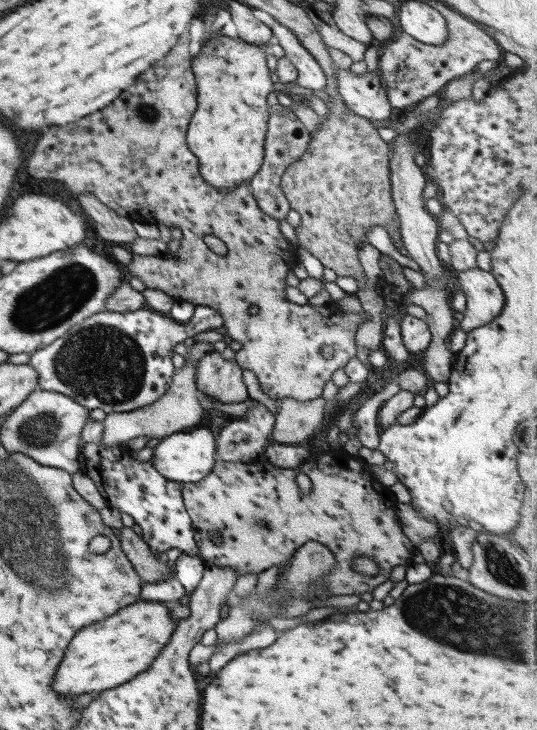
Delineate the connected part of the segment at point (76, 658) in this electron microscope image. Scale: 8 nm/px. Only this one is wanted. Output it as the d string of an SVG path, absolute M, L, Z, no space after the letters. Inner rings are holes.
M138 600L122 610L118 610L109 618L84 626L68 643L68 647L64 651L64 657L62 657L56 673L54 673L52 690L56 694L62 694L62 696L78 697L80 694L86 694L86 692L97 694L102 690L124 684L124 682L148 669L152 665L154 657L158 655L158 651L168 643L172 631L178 625L178 619L172 620L168 616L168 608L170 607L164 602Z

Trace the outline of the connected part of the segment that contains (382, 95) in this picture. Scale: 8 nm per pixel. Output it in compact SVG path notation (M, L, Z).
M335 68L335 72L338 93L352 112L381 124L390 118L394 108L390 106L386 88L378 76L370 72L357 76L348 69Z

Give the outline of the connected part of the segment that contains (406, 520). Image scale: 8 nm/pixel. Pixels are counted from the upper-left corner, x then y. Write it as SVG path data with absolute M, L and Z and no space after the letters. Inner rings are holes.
M398 503L398 523L402 527L404 535L418 546L428 538L436 538L438 534L438 526L434 521L424 519L411 504Z

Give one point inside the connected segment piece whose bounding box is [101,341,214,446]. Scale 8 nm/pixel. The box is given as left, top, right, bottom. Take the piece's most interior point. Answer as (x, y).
(178, 409)

